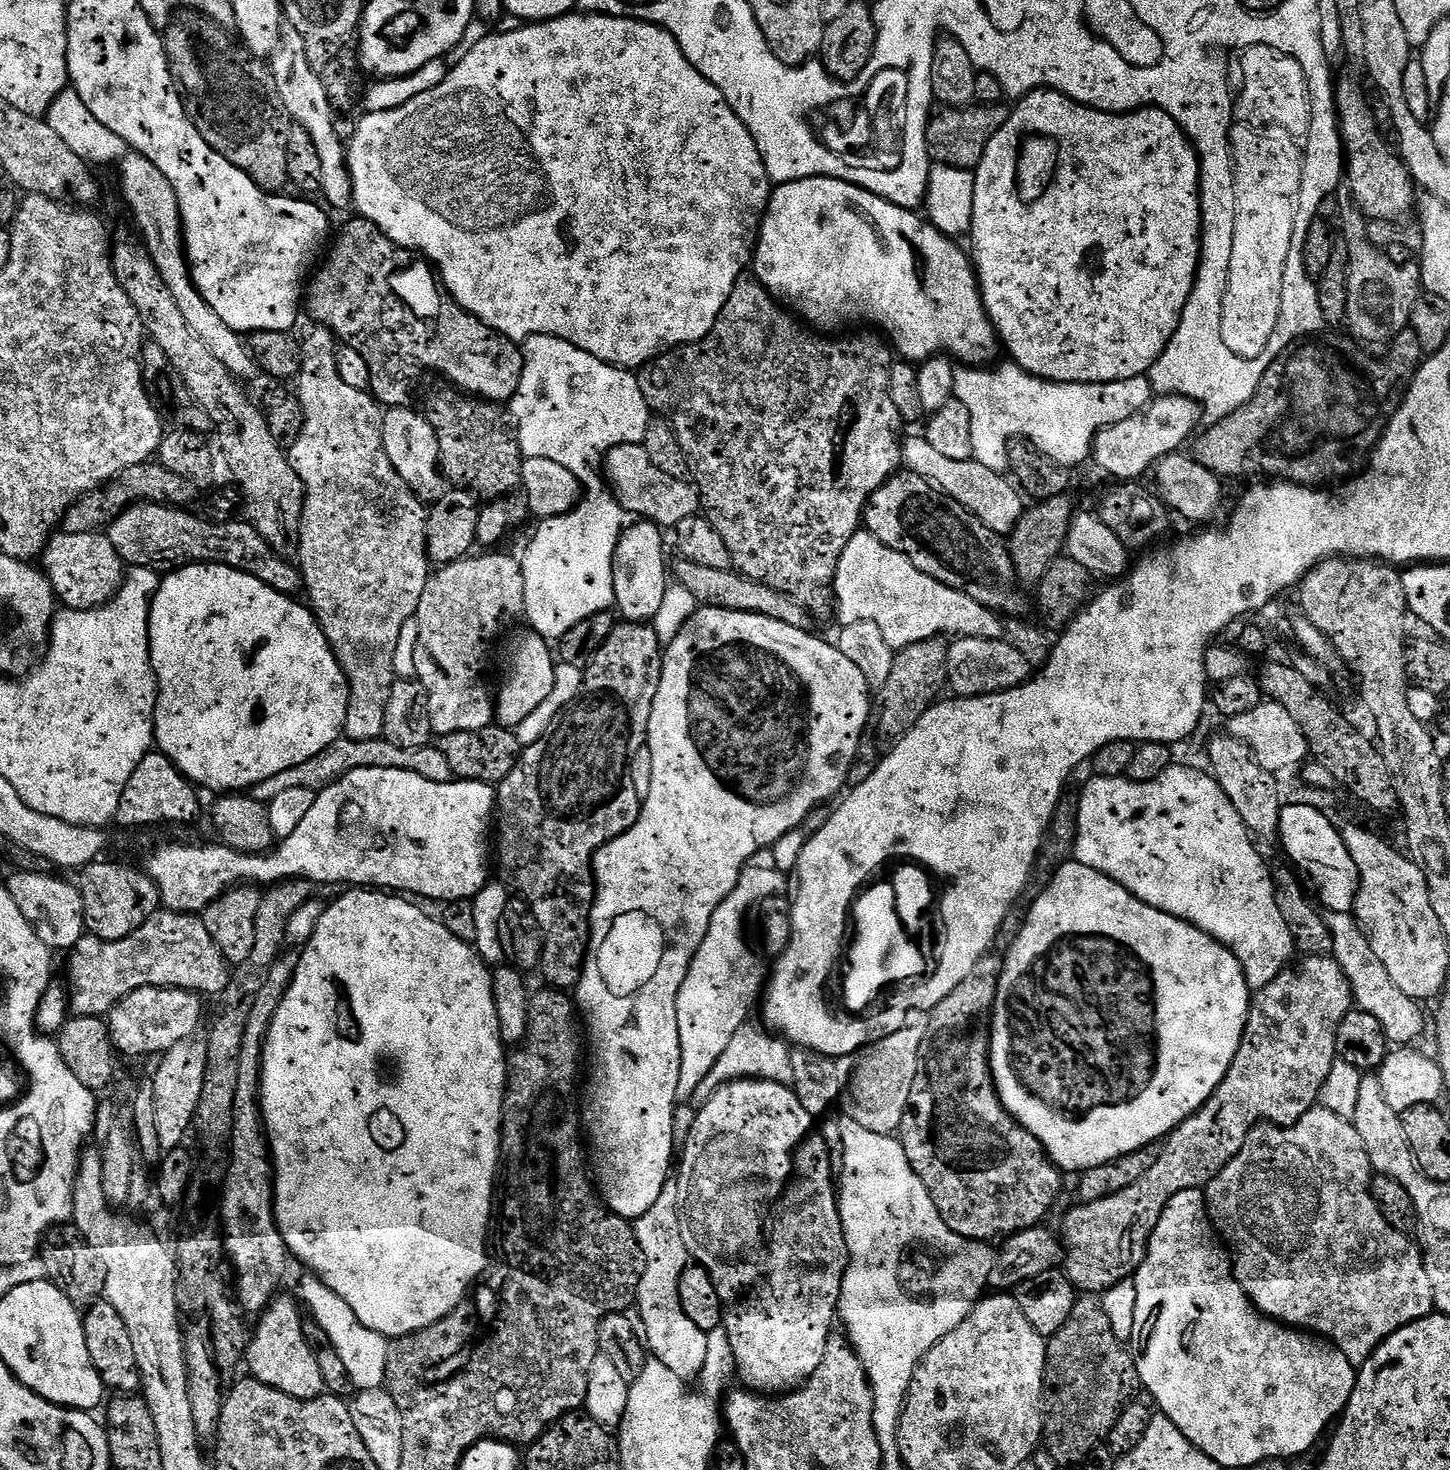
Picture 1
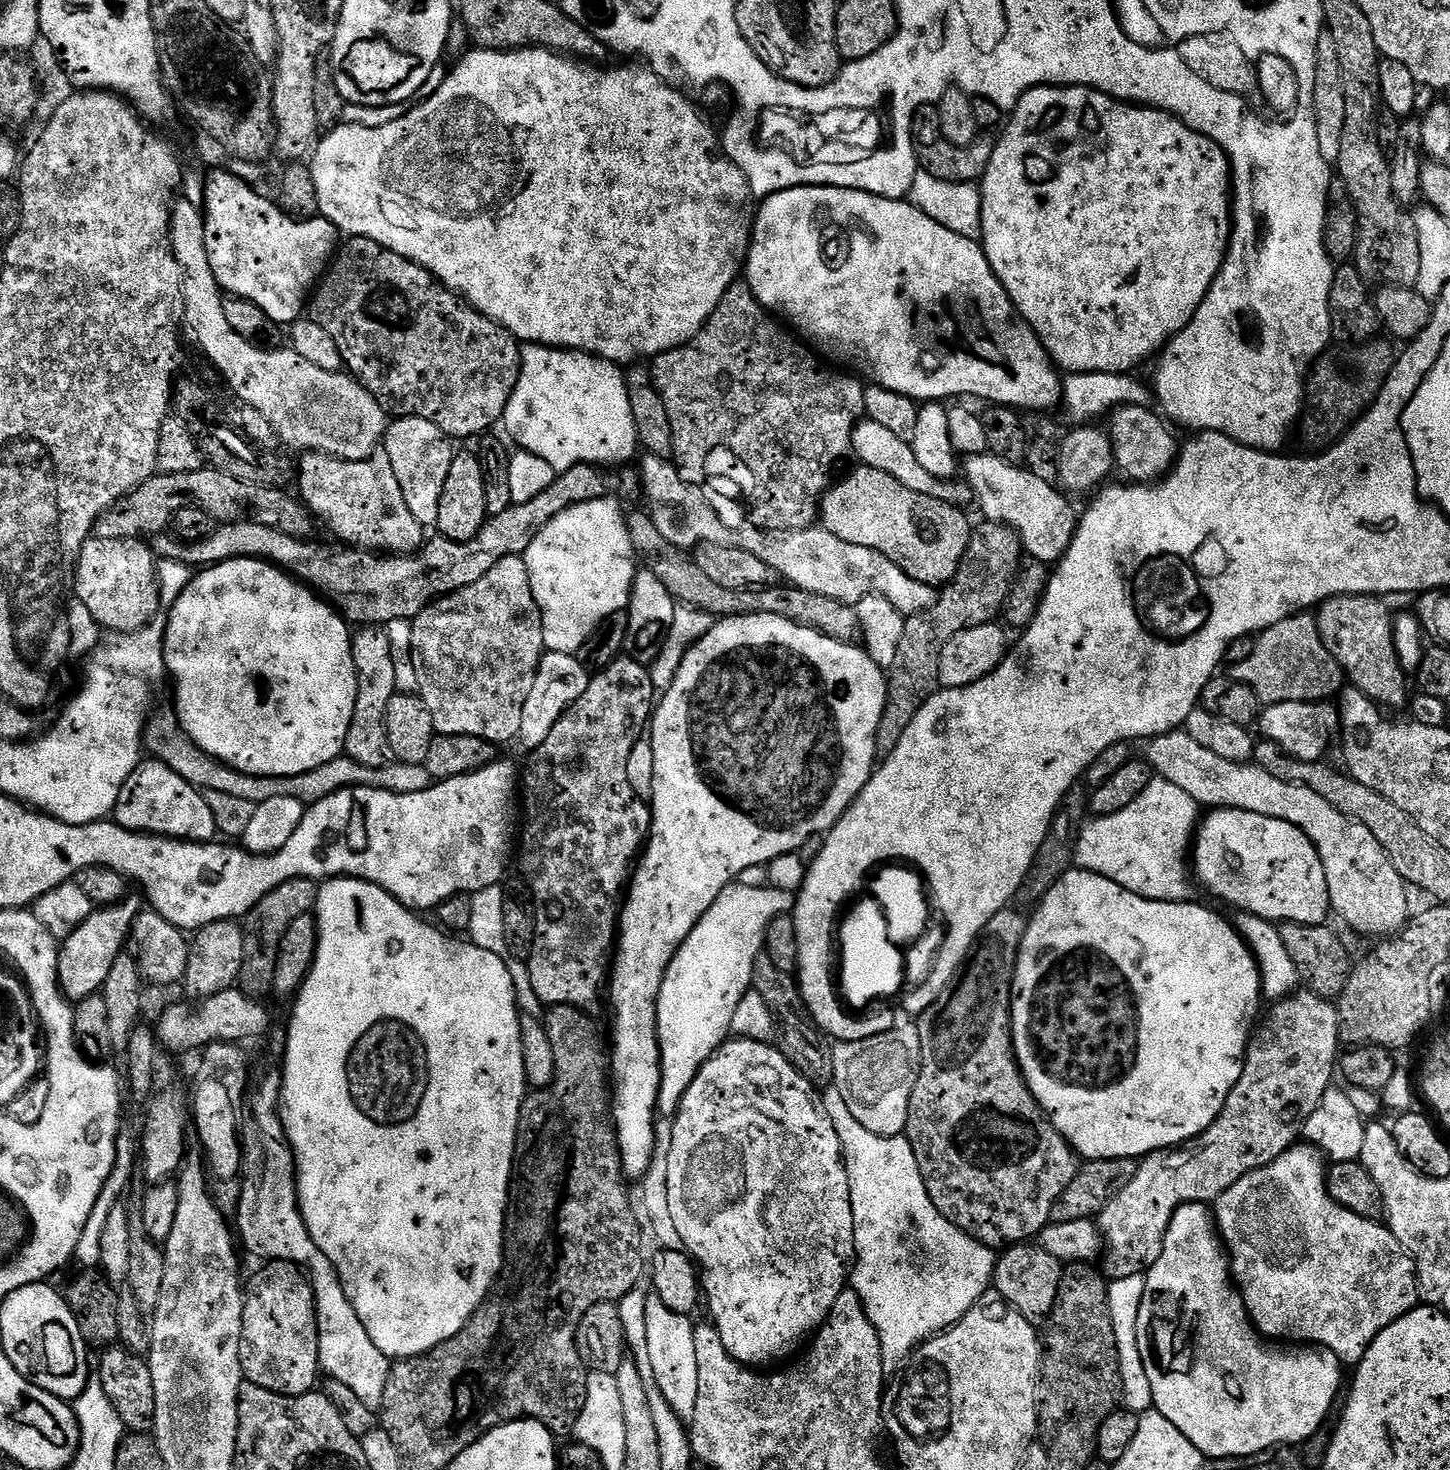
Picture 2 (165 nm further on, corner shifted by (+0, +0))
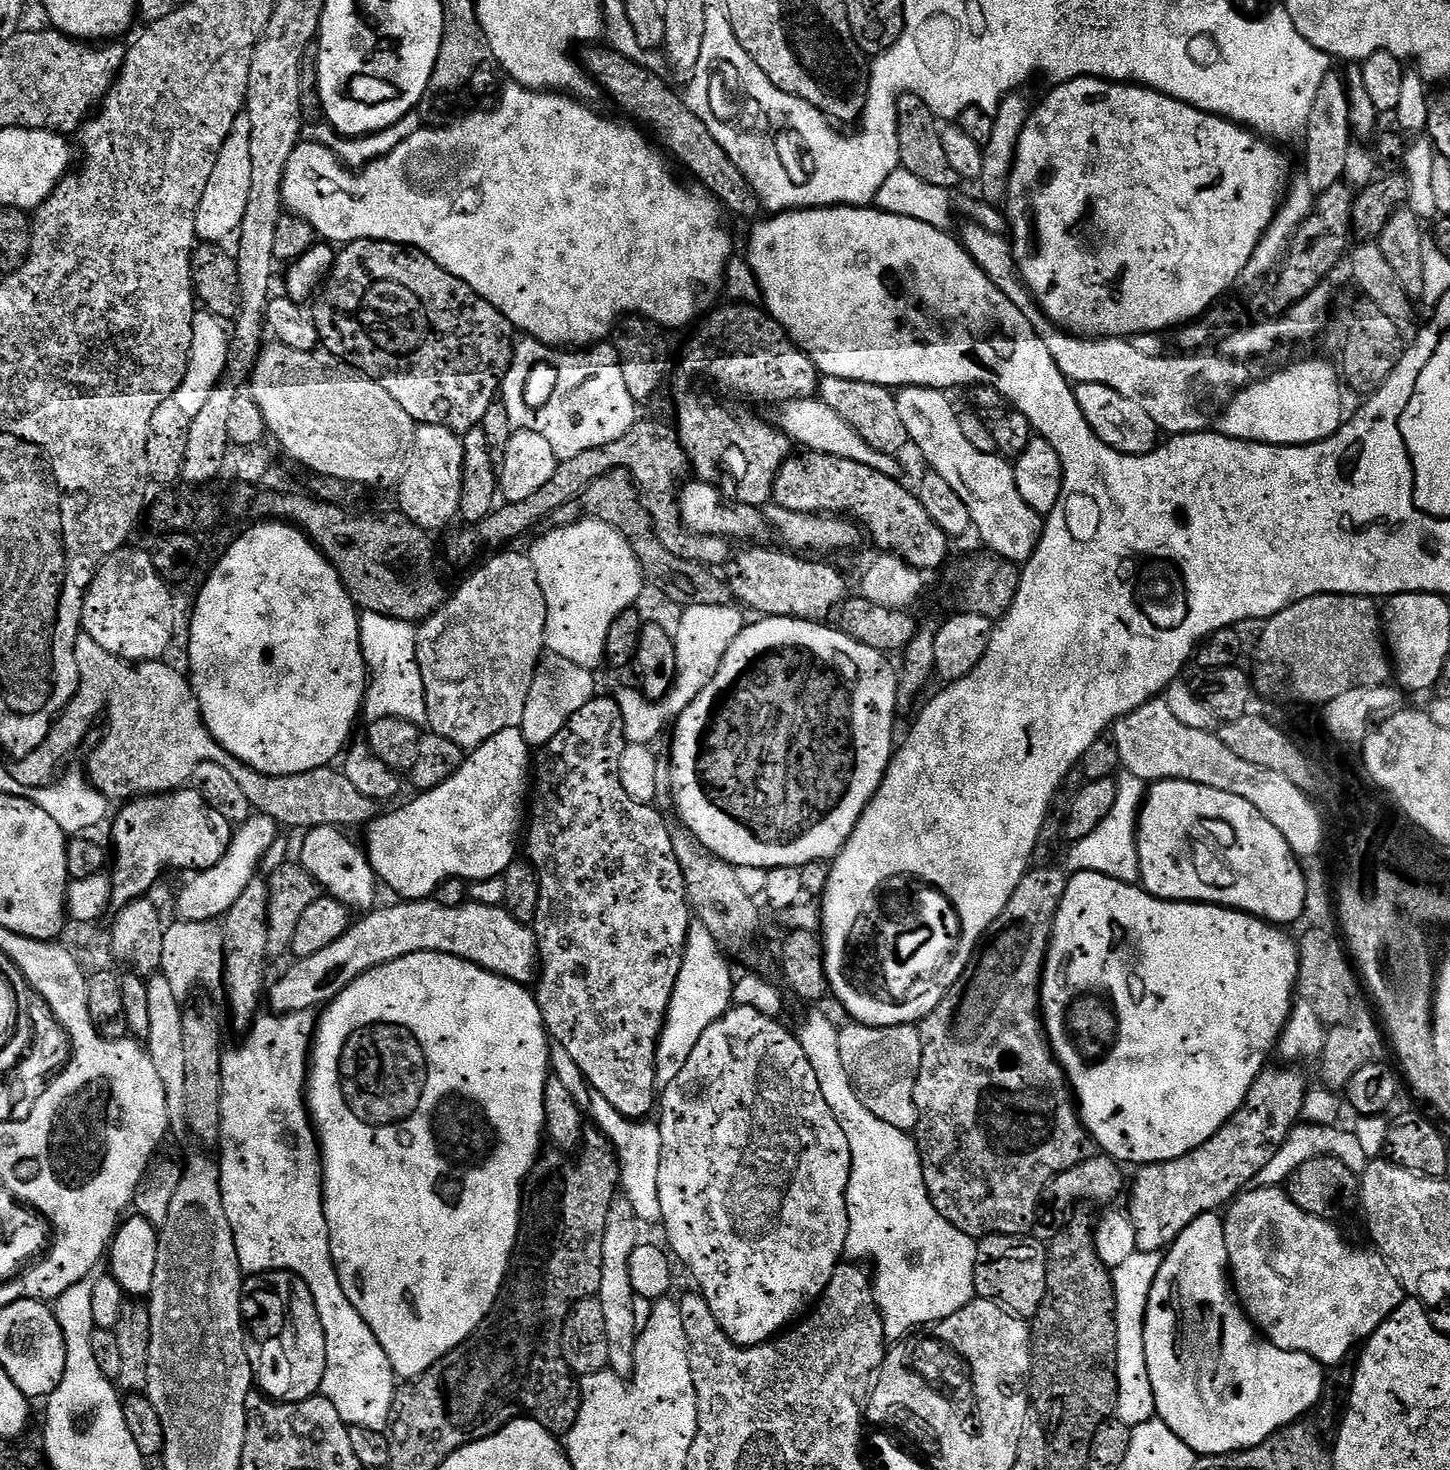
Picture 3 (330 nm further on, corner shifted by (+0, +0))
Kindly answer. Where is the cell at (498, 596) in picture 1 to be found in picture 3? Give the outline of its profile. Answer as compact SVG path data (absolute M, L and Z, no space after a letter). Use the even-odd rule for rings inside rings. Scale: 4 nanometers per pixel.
M504 550L499 554L493 555L496 556L493 560L488 560L484 565L481 566L480 569L477 570L476 573L473 574L472 577L469 578L468 581L465 582L464 585L461 586L460 589L453 591L451 595L449 595L448 599L444 601L444 605L438 609L433 616L429 616L427 620L423 621L416 628L416 661L418 662L418 670L422 674L422 682L424 683L424 697L426 698L426 710L428 711L428 723L427 727L431 729L431 731L438 733L442 738L450 738L450 742L454 742L458 745L458 747L463 748L465 750L471 750L473 748L477 748L478 746L482 746L488 741L490 738L494 738L494 734L502 734L502 730L510 730L511 728L519 728L520 723L522 722L522 714L526 714L526 698L530 694L530 686L534 682L534 678L536 677L536 668L540 664L542 657L546 652L546 645L544 642L544 635L546 634L546 614L548 611L546 610L546 598L542 594L542 586L538 586L538 574L534 574L534 566L532 565L532 557L531 555L525 554L524 556L520 552L508 552L512 550Z

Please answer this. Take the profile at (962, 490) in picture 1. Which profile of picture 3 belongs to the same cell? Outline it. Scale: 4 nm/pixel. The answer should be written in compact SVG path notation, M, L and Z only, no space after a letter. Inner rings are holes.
M805 398L803 400L788 400L779 405L780 421L778 427L789 440L801 449L810 452L830 454L834 458L846 458L850 462L860 462L862 466L870 466L870 470L878 470L887 476L899 477L900 460L895 456L887 456L866 443L840 414L834 414L830 406L826 406L819 398Z

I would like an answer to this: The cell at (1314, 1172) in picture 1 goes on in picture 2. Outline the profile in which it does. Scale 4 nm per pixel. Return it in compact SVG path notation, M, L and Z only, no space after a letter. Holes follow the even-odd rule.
M1307 1142L1297 1143L1286 1149L1274 1162L1238 1178L1230 1190L1226 1190L1214 1202L1214 1219L1218 1225L1218 1231L1226 1245L1227 1255L1230 1257L1230 1271L1238 1285L1238 1291L1244 1298L1244 1305L1248 1316L1252 1320L1256 1331L1261 1337L1273 1336L1276 1342L1303 1342L1308 1346L1319 1346L1329 1348L1340 1358L1341 1365L1359 1365L1360 1359L1366 1354L1366 1350L1398 1318L1412 1311L1421 1303L1421 1289L1418 1287L1416 1275L1416 1263L1412 1257L1405 1252L1401 1244L1396 1241L1394 1234L1383 1223L1376 1220L1367 1220L1350 1210L1346 1210L1328 1193L1328 1177L1326 1175L1326 1160L1319 1148L1313 1147Z

